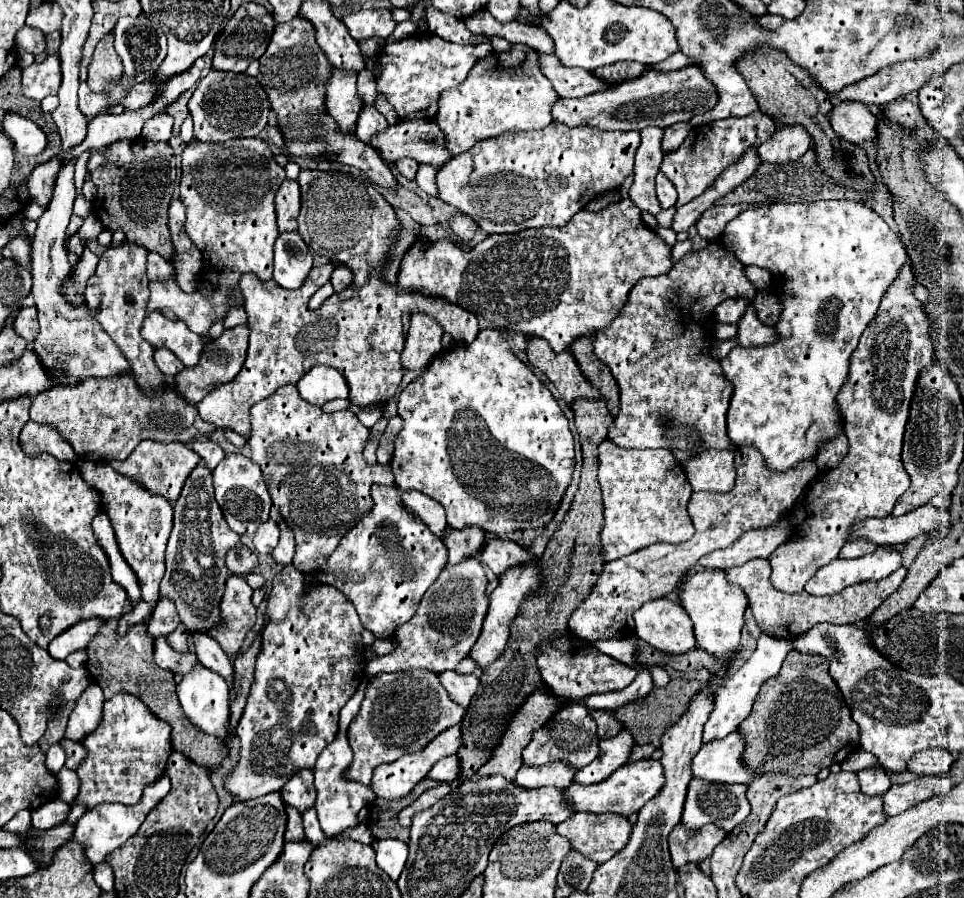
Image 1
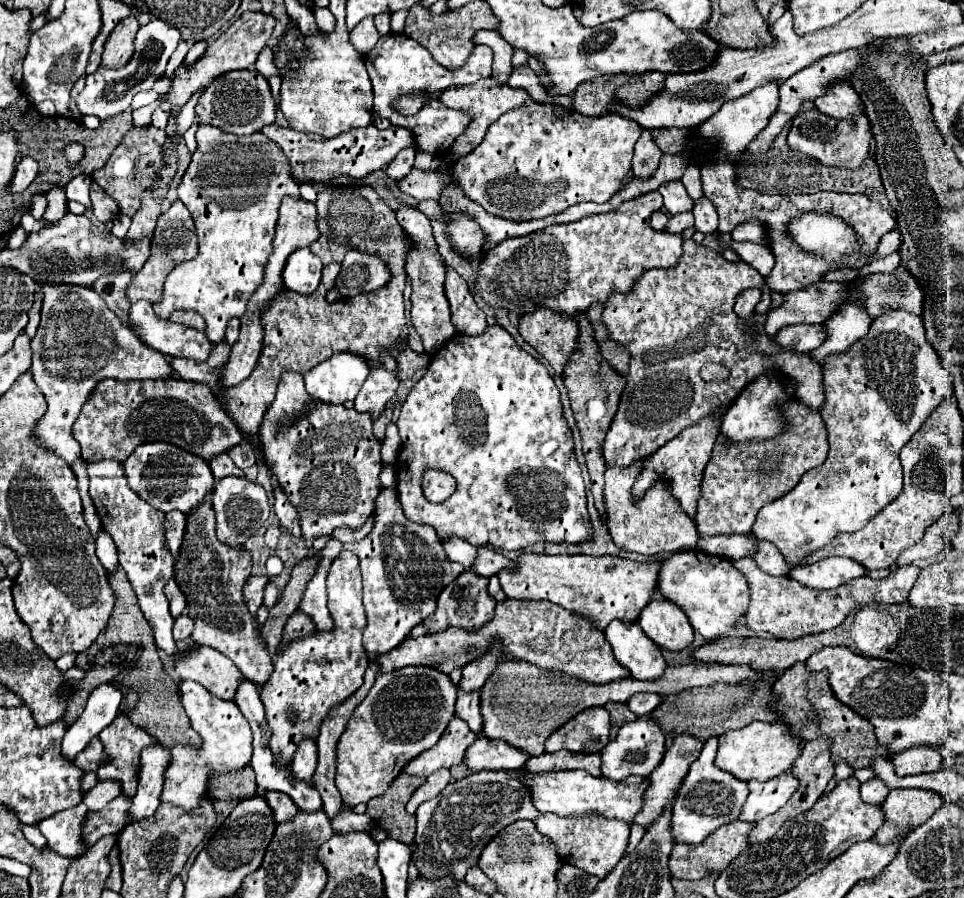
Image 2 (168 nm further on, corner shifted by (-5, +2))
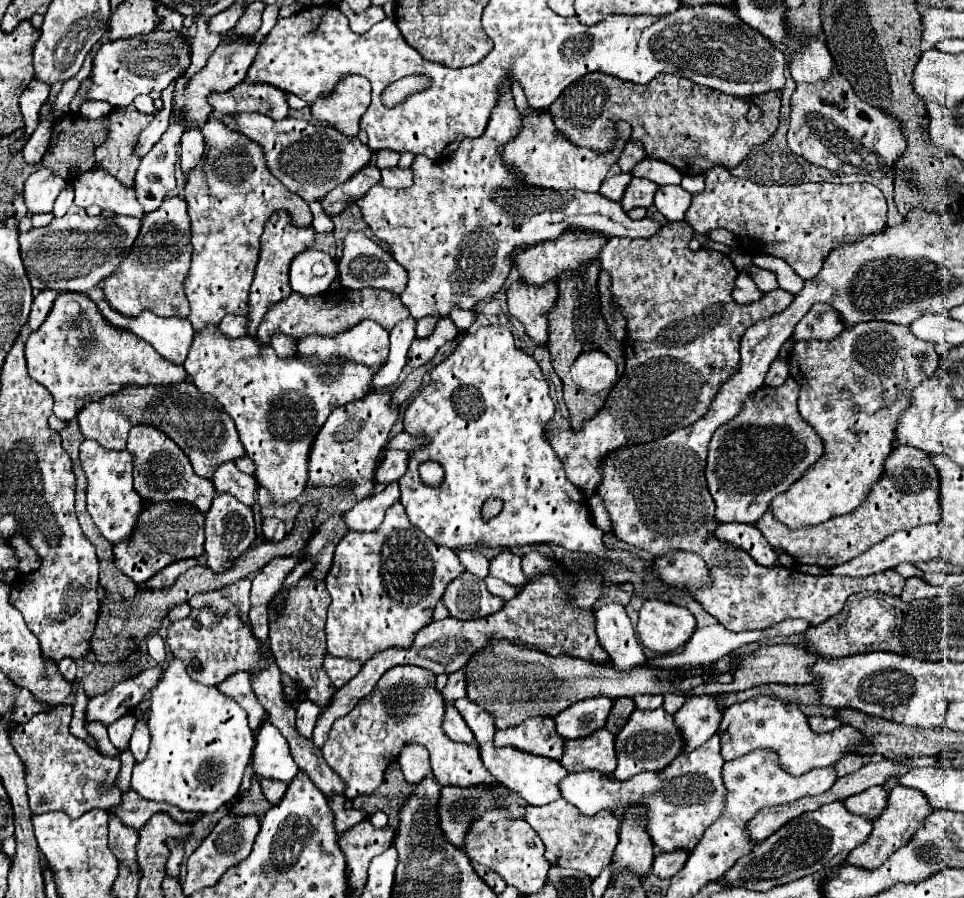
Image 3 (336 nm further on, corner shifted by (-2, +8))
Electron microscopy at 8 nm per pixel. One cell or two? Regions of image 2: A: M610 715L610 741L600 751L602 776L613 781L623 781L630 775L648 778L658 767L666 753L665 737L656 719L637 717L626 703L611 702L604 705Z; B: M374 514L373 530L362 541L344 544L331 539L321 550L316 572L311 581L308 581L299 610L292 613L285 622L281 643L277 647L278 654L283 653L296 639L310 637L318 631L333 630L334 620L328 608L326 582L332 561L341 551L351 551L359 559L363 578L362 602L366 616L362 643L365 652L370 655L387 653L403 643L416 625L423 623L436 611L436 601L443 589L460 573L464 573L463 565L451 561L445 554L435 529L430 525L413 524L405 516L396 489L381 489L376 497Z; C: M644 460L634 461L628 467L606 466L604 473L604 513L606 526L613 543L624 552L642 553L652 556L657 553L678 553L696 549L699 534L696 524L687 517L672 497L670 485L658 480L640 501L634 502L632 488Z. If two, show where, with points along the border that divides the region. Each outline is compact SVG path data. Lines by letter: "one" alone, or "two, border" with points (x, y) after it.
A: two, border (638, 717), (625, 723), (616, 732), (614, 737), (610, 739)
B: two, border (299, 610), (303, 610), (311, 618), (318, 630)
C: one

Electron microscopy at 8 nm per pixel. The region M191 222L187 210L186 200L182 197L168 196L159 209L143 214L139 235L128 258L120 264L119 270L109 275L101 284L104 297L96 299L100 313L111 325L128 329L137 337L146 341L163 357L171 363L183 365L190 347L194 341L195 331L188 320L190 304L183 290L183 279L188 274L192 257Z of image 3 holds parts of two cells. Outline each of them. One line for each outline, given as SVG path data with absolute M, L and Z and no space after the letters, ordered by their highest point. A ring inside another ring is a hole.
M170 195L164 198L159 209L143 214L139 235L128 258L100 286L112 308L128 316L135 316L149 309L165 318L188 318L190 304L183 290L183 279L191 264L193 247L190 237L191 222L183 197Z
M104 297L96 299L96 306L98 306L100 313L104 315L104 318L111 325L115 325L118 328L128 329L136 334L137 337L146 341L154 347L154 349L163 357L163 359L169 359L171 363L183 365L190 347L194 341L195 331L192 327L192 323L188 318L183 317L169 317L165 318L152 313L149 309L141 311L140 314L135 316L124 315L113 309L108 301L104 301Z

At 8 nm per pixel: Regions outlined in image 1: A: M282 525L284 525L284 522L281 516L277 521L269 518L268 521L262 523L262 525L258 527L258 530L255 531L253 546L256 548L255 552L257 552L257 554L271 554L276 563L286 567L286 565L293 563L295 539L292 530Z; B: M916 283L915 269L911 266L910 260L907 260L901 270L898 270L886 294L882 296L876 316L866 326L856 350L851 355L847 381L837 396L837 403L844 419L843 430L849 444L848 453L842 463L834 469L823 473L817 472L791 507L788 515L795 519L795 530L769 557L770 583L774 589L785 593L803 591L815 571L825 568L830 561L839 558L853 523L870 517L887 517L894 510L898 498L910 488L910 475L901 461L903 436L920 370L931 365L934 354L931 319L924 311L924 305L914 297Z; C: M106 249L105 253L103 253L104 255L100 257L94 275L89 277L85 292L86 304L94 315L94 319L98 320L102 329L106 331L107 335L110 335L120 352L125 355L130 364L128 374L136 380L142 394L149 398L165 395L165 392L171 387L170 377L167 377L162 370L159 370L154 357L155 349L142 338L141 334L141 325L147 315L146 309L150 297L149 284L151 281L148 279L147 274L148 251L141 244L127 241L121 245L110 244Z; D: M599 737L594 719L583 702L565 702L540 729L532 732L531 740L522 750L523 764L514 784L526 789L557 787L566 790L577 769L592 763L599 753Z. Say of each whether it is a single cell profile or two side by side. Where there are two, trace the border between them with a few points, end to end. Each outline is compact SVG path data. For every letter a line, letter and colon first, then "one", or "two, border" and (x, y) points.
A: two, border (277, 521), (279, 525), (279, 538), (271, 554)
B: one
C: one
D: two, border (523, 764), (540, 766), (547, 762), (559, 761), (576, 769)

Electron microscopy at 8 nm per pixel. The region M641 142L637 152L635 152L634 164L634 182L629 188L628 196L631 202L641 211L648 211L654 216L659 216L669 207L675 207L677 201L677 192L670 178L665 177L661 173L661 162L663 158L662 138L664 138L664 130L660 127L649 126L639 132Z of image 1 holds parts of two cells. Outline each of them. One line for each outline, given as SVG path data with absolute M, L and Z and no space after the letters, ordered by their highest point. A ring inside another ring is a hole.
M649 126L642 129L639 135L641 135L641 142L635 152L634 182L629 188L628 196L638 209L658 217L664 212L655 192L656 175L661 172L664 130Z
M663 173L656 175L656 198L660 202L660 207L665 211L669 207L675 207L677 201L677 192L670 178L665 177Z

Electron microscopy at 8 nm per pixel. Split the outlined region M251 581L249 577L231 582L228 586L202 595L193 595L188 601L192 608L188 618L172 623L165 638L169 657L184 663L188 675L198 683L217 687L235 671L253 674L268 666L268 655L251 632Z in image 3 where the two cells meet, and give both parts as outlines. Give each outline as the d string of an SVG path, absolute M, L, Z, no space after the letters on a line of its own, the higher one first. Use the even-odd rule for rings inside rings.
M249 577L231 582L228 586L215 591L208 591L202 595L193 595L188 601L190 608L199 609L209 607L216 616L227 614L227 610L237 608L241 621L251 628L249 612L251 609L251 581Z
M237 608L227 610L227 614L216 616L213 609L194 609L188 618L172 623L167 630L165 644L169 657L184 663L188 675L198 683L217 687L235 671L253 674L268 666L268 655L258 644L251 628L241 621Z

